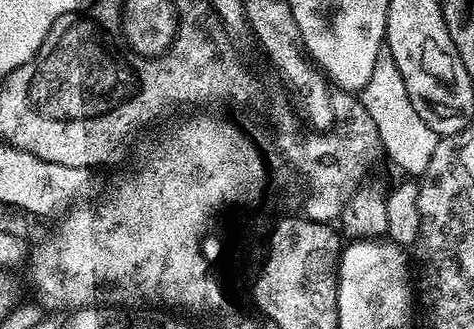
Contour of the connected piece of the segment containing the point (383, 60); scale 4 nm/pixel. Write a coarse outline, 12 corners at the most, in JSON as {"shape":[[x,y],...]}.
{"shape":[[388,53],[358,98],[385,156],[420,177],[440,137]]}

